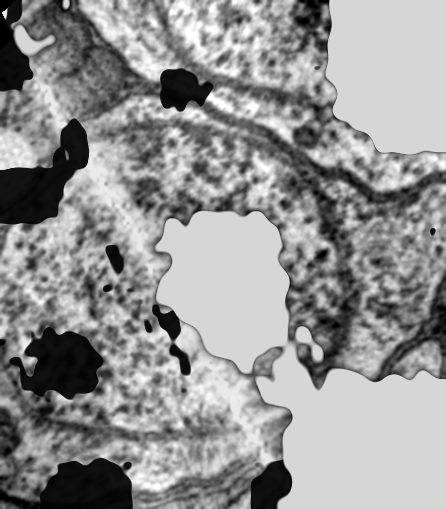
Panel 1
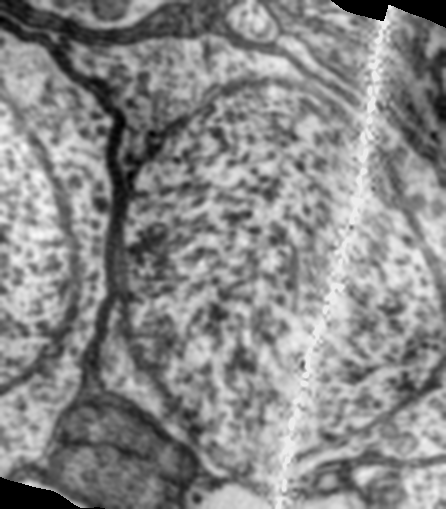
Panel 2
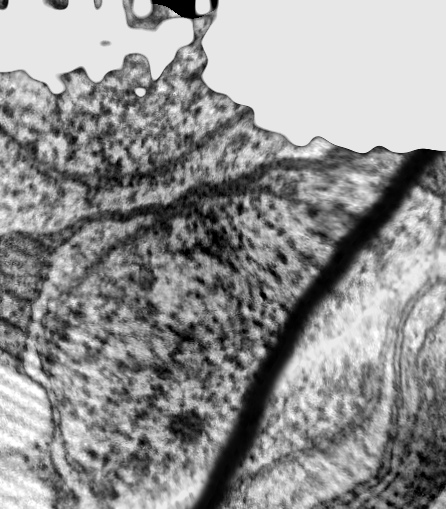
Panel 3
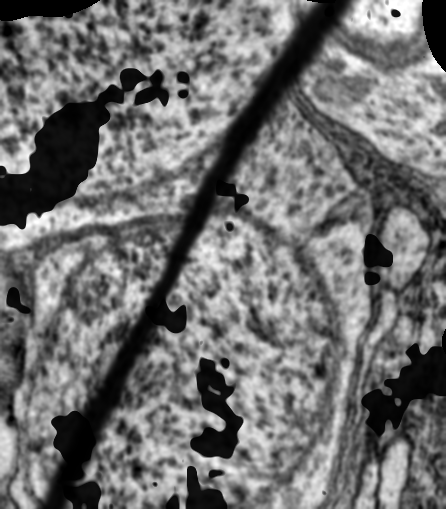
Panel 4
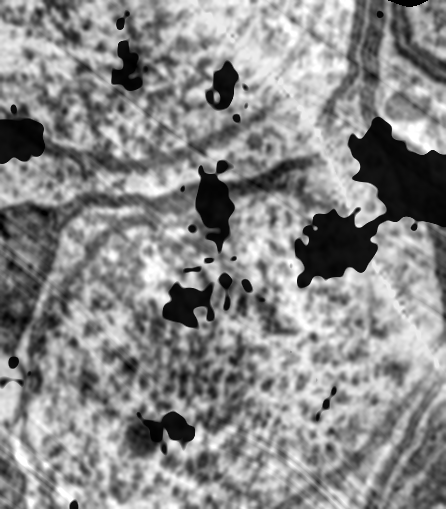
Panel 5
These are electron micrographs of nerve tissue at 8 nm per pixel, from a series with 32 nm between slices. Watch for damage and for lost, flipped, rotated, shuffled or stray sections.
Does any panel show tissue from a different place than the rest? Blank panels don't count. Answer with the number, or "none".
none

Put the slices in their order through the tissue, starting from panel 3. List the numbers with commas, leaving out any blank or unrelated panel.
3, 5, 2, 4, 1

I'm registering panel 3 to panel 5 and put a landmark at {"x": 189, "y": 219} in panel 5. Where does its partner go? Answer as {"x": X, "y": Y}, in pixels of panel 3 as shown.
{"x": 196, "y": 223}

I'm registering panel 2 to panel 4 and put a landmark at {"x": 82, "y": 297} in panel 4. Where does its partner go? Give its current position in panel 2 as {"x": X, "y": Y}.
{"x": 162, "y": 350}

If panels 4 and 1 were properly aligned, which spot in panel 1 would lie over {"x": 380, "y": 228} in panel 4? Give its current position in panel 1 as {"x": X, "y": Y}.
{"x": 414, "y": 349}

